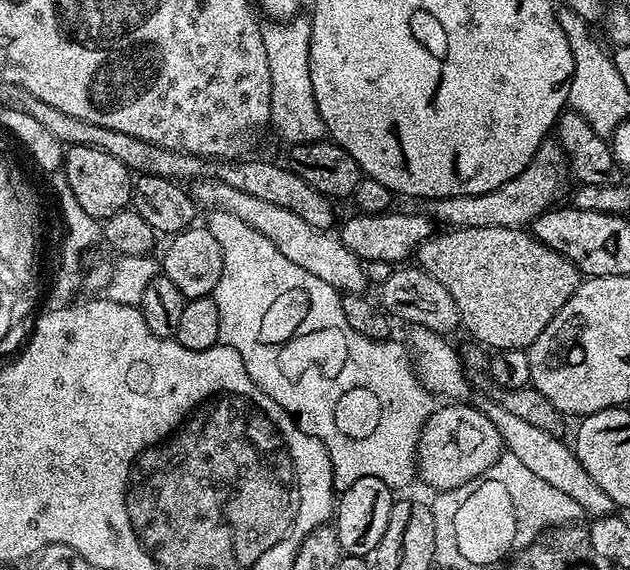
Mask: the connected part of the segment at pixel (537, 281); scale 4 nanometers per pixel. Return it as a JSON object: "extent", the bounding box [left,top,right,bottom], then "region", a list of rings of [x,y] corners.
{"extent":[416,228,583,349],"region":[[[454,228],[442,232],[445,232],[442,236],[434,234],[418,246],[416,263],[447,286],[451,298],[455,298],[455,306],[459,306],[464,331],[469,331],[477,339],[474,341],[486,349],[528,349],[543,334],[547,322],[563,310],[583,279],[566,256],[536,240],[532,231],[525,228]]]}

